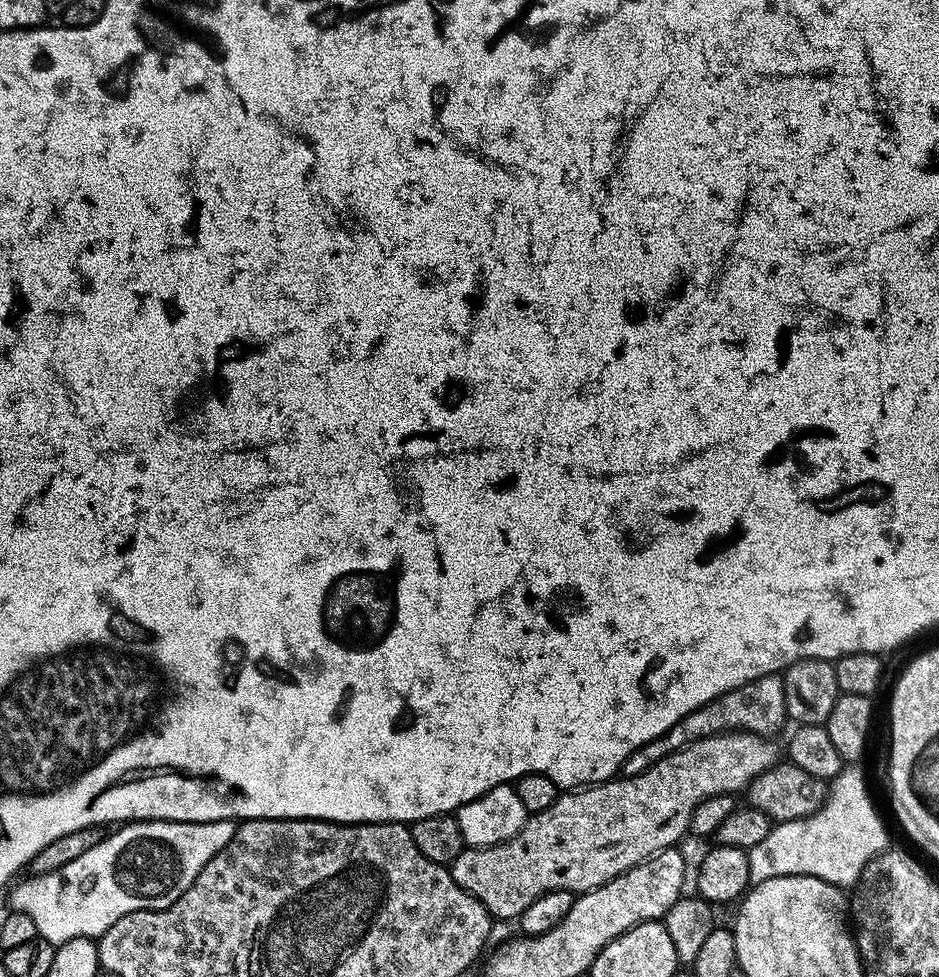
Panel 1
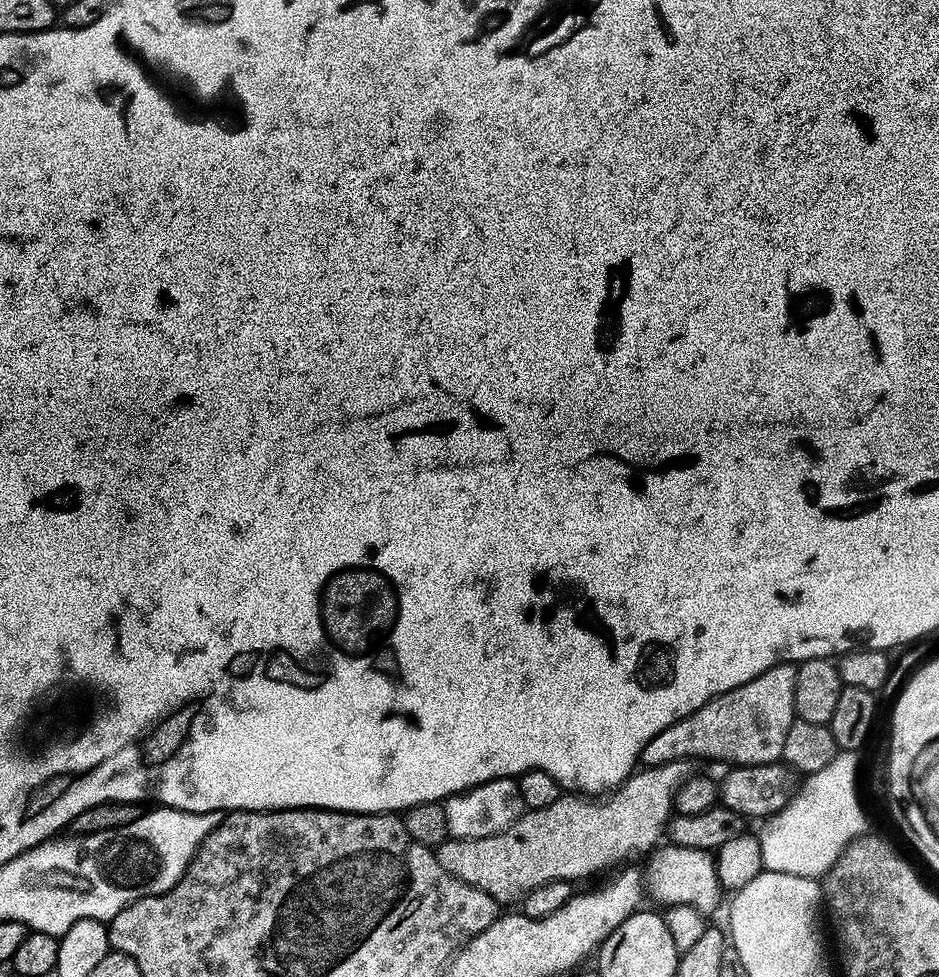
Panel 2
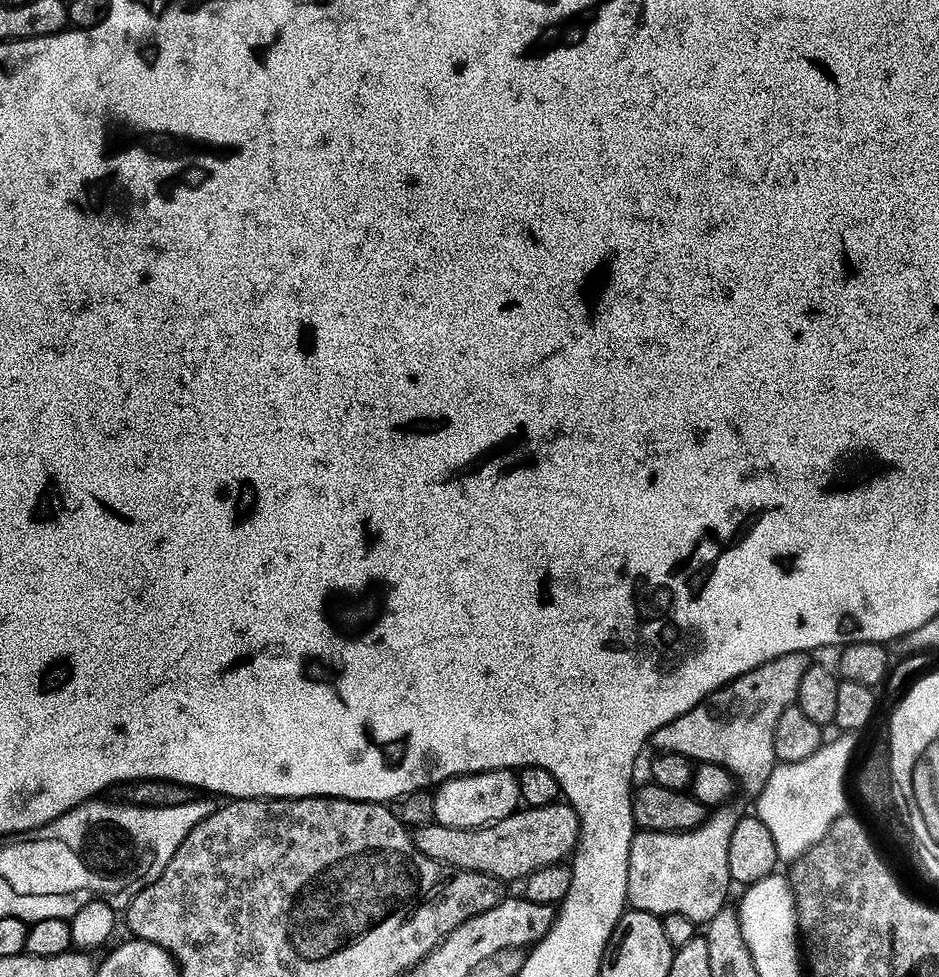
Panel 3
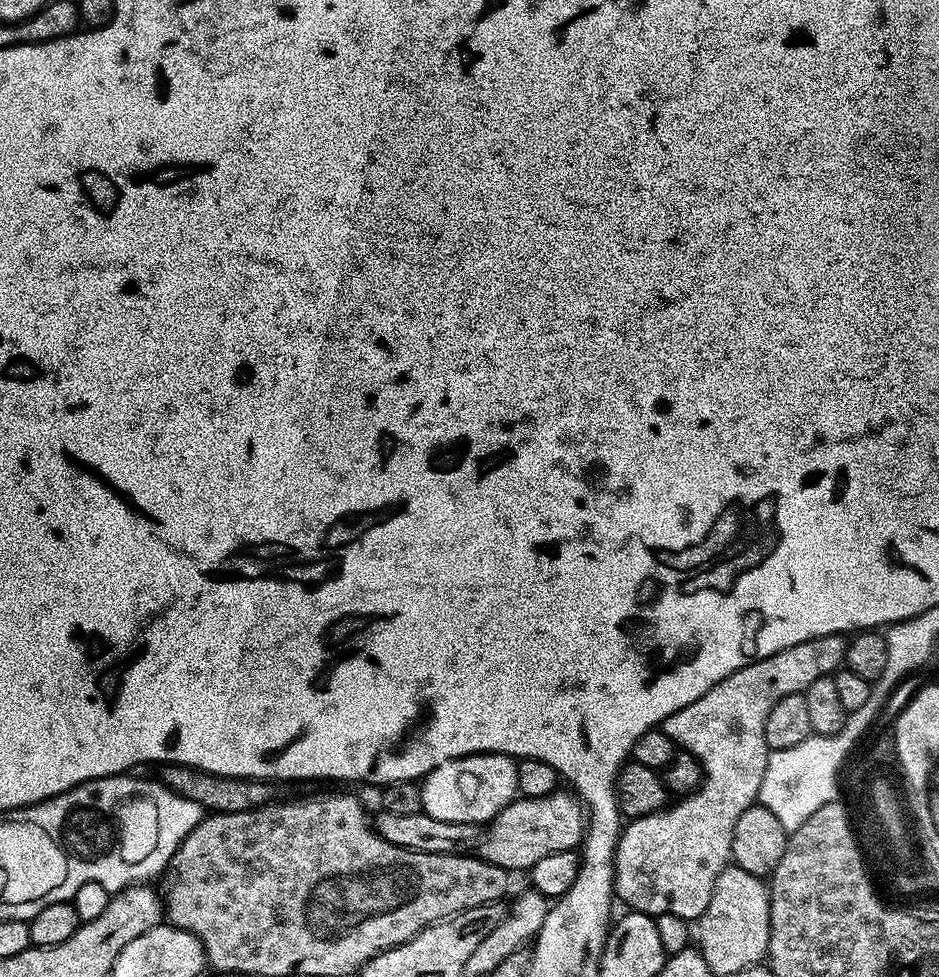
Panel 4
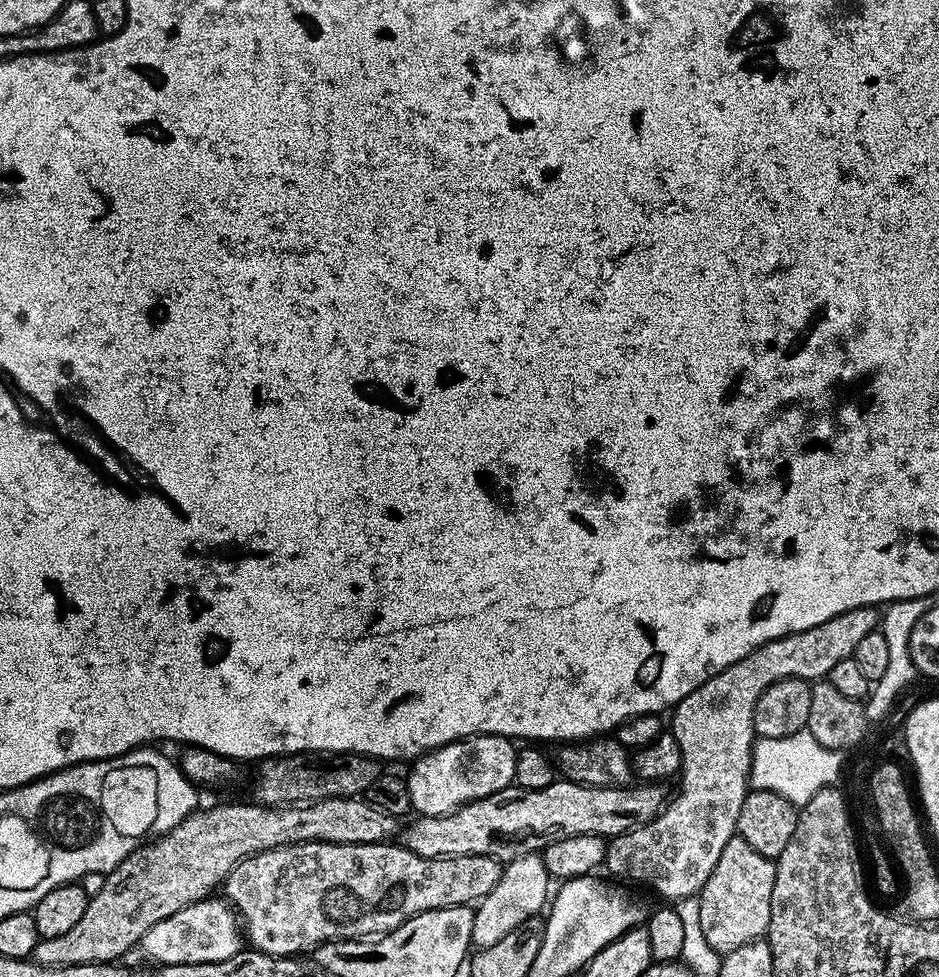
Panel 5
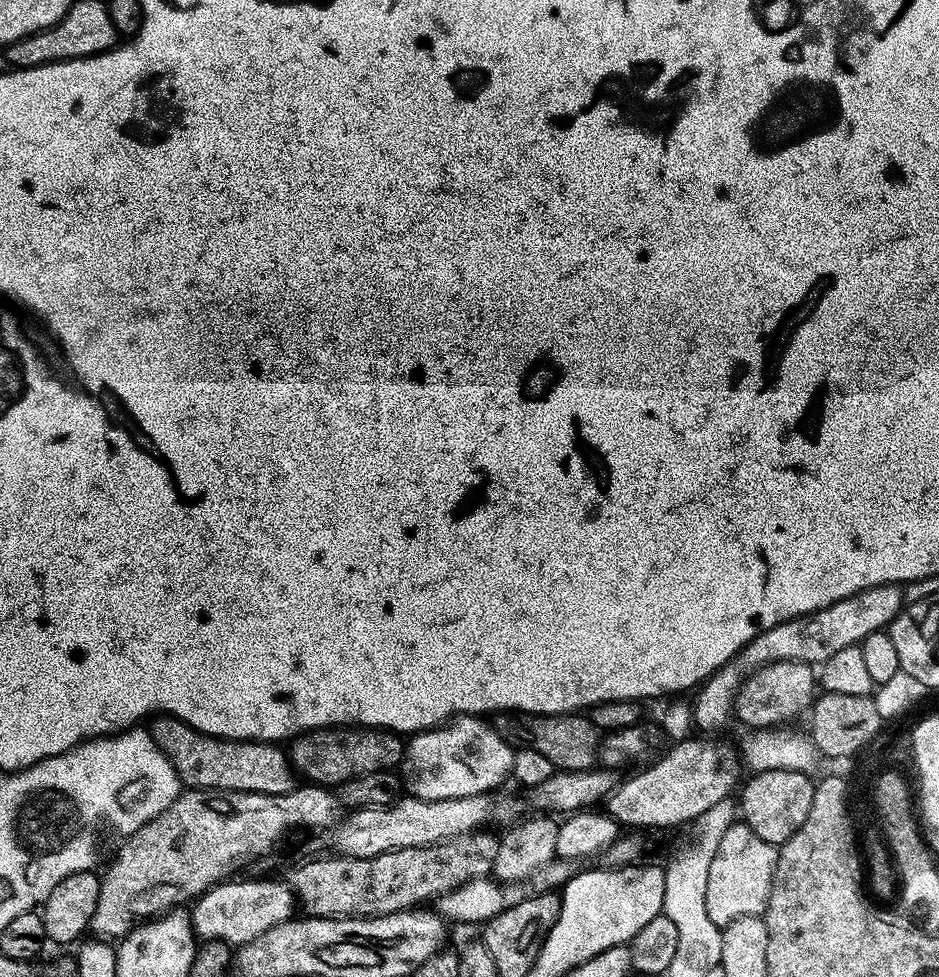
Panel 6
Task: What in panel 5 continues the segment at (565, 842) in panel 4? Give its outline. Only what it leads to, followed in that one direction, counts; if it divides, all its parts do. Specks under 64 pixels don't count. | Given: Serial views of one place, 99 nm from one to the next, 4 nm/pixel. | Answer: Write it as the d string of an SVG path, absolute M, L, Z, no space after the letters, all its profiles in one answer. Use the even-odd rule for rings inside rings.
M557 778L542 790L525 792L515 786L503 788L500 792L464 804L447 814L417 815L417 820L409 826L402 844L411 852L434 860L442 856L486 856L493 851L492 844L508 844L511 840L517 840L518 843L525 844L525 849L532 850L536 848L535 836L548 842L555 842L566 836L580 836L583 832L611 838L622 832L631 832L642 824L650 824L660 815L666 804L664 792L660 788L663 787L656 782L640 782L635 786L622 788L592 788L589 784L575 784L573 780L563 778Z

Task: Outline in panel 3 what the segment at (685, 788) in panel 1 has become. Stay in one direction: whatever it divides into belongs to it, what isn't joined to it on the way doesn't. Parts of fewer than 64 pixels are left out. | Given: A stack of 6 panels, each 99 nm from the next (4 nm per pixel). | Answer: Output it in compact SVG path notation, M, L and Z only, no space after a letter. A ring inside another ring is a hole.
M567 802L541 808L524 806L496 824L485 824L482 828L442 826L433 822L415 829L412 841L423 856L441 864L481 872L501 882L520 882L542 866L558 864L571 857L580 842L580 818Z

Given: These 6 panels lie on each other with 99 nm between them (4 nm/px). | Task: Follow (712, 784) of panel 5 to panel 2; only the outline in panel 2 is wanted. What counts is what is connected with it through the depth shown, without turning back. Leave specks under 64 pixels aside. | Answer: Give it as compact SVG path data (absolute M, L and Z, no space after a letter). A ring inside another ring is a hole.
M776 664L770 670L758 674L758 678L750 678L742 686L734 690L726 690L726 694L713 696L694 714L666 726L662 734L654 734L650 742L640 751L640 760L645 765L663 764L665 760L688 760L692 756L705 756L708 760L732 760L733 765L774 764L783 757L786 746L786 734L793 720L797 719L794 706L794 678L797 665ZM660 846L647 857L647 860L648 868L646 867L644 872L646 892L651 899L653 896L660 906L694 906L694 910L705 914L711 914L719 906L722 889L716 873L716 857L711 851Z

